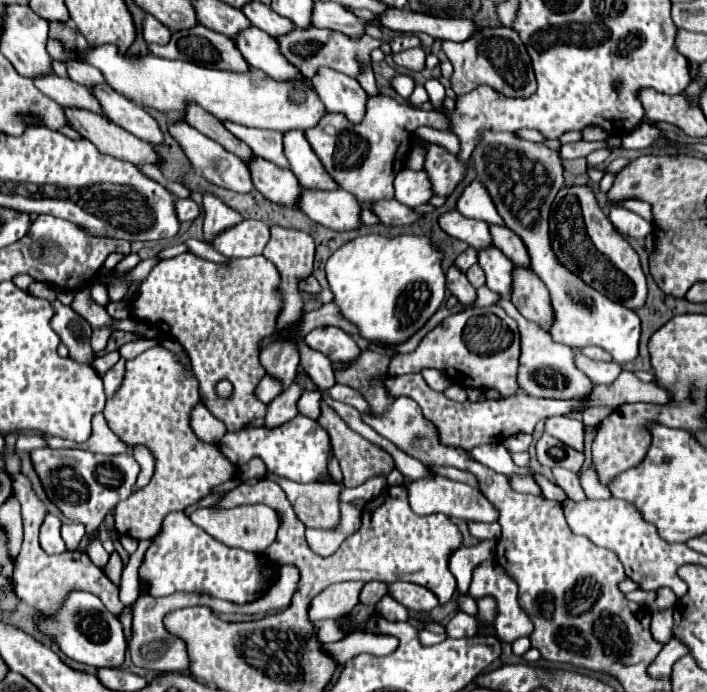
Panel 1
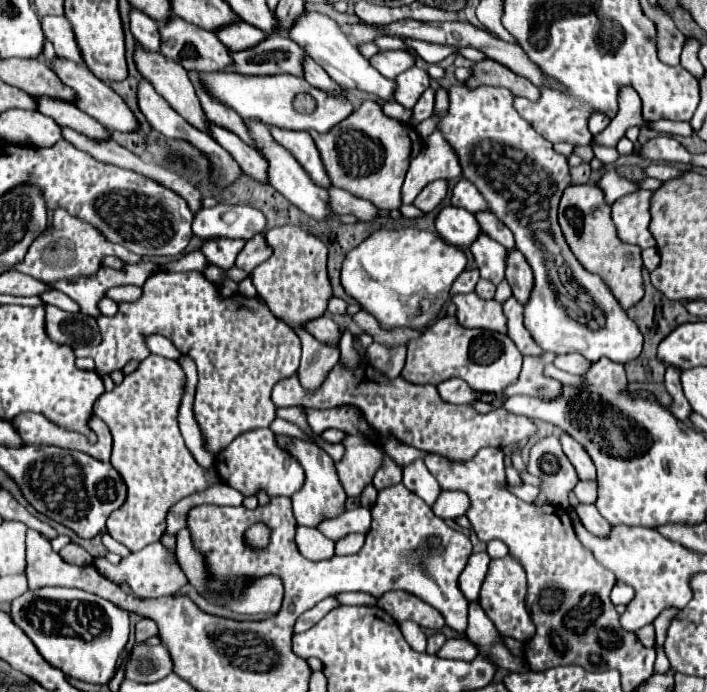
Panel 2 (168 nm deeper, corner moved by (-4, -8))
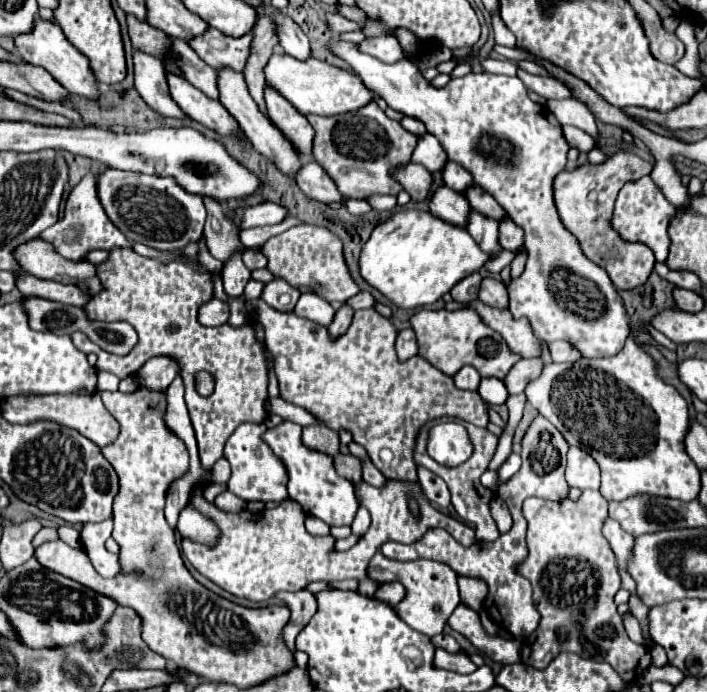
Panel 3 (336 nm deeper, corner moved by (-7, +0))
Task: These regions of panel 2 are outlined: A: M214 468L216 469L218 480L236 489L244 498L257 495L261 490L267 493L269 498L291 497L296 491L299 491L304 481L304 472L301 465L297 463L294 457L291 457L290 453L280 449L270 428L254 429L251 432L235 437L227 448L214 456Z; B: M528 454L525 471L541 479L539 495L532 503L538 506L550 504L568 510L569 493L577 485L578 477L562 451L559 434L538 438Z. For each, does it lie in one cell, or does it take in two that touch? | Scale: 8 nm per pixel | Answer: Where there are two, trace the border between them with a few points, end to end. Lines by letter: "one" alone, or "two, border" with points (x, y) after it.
A: one
B: one

